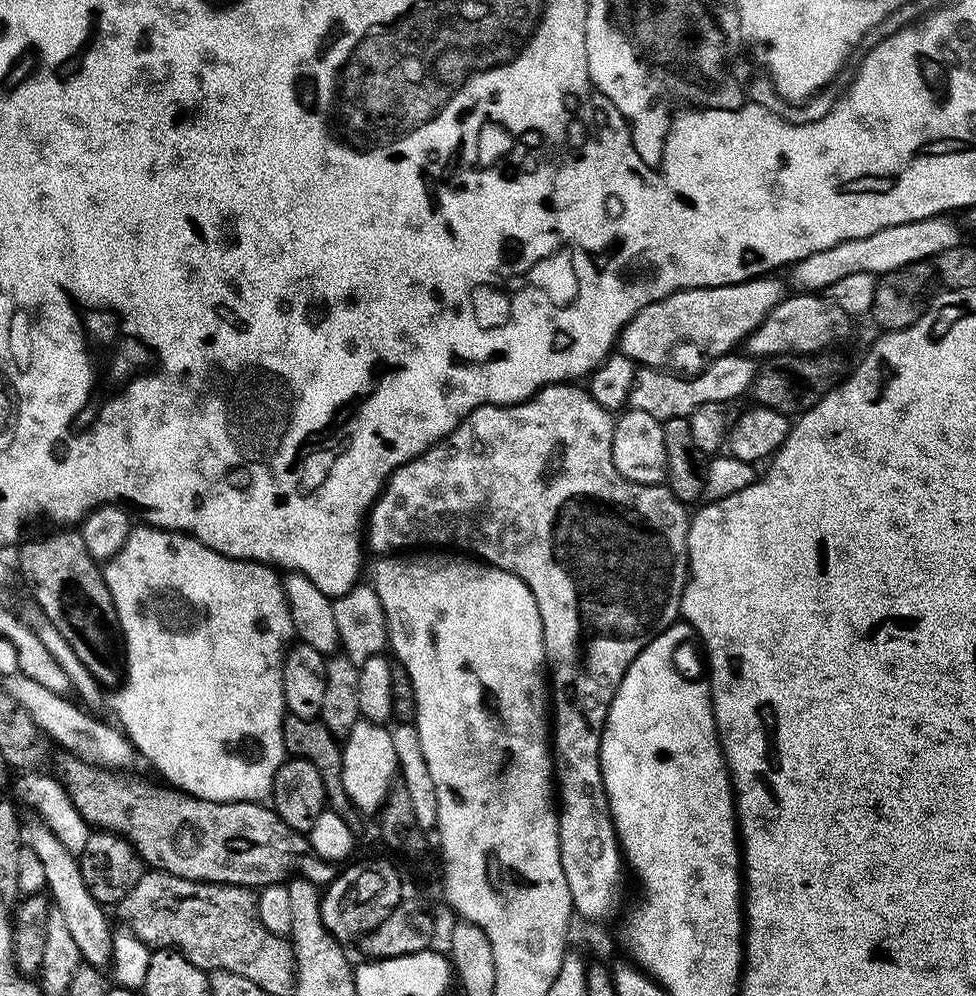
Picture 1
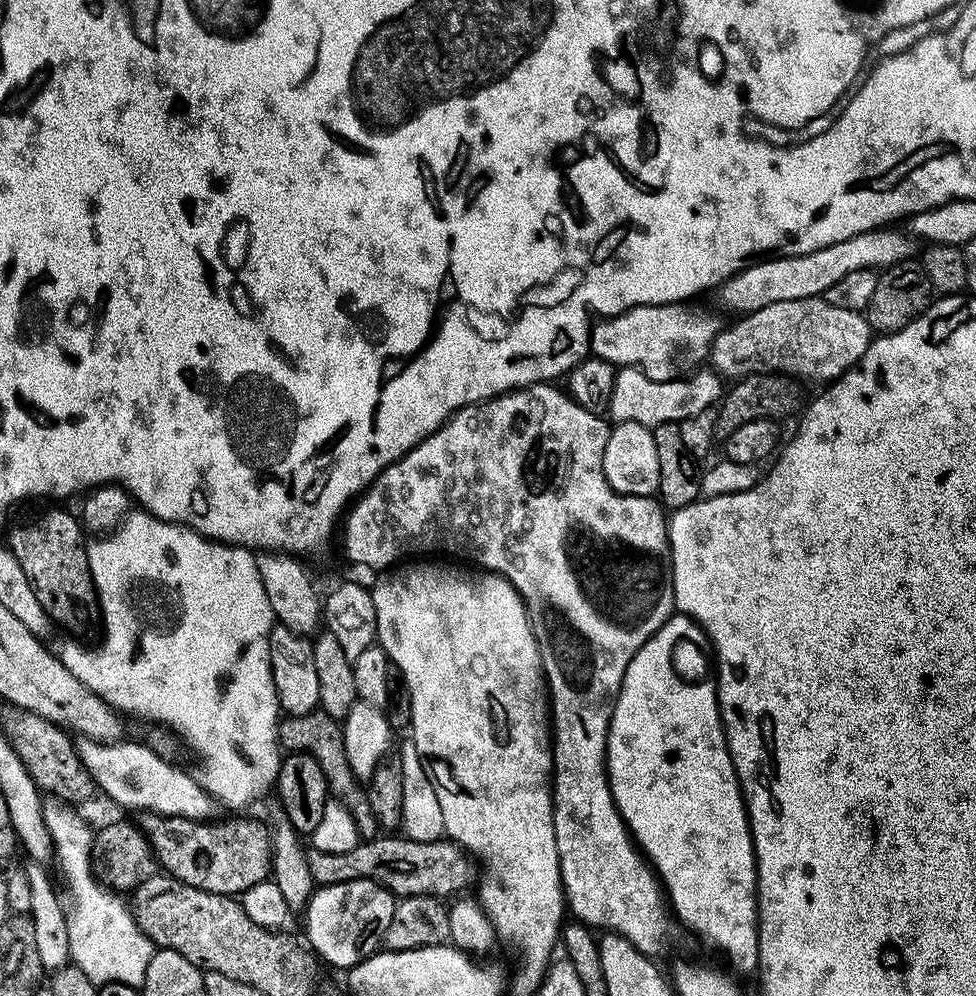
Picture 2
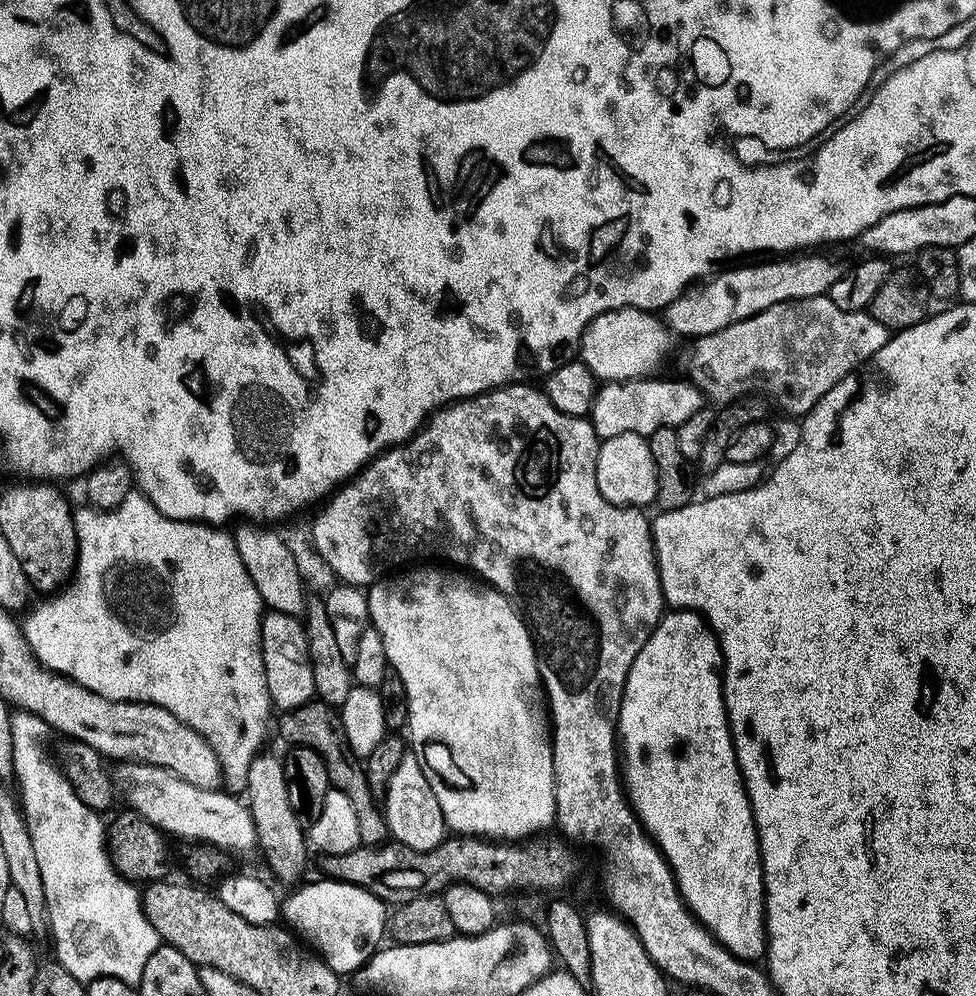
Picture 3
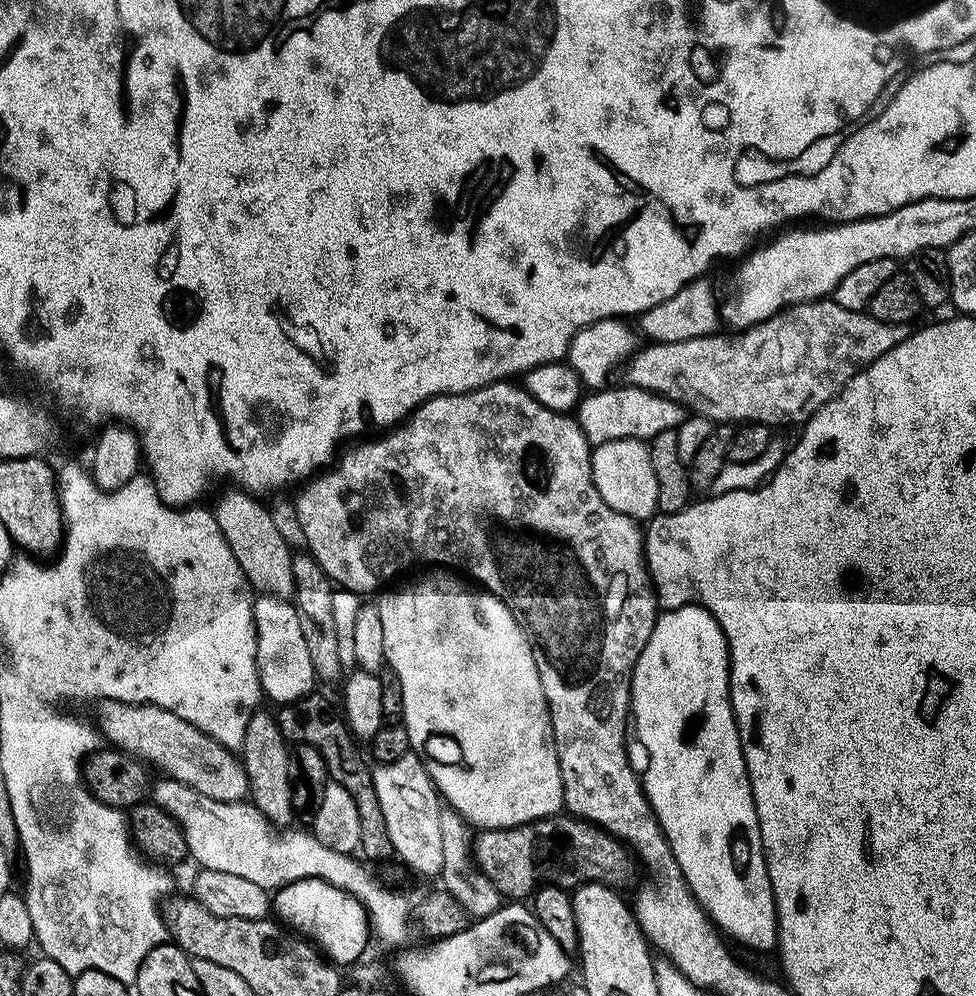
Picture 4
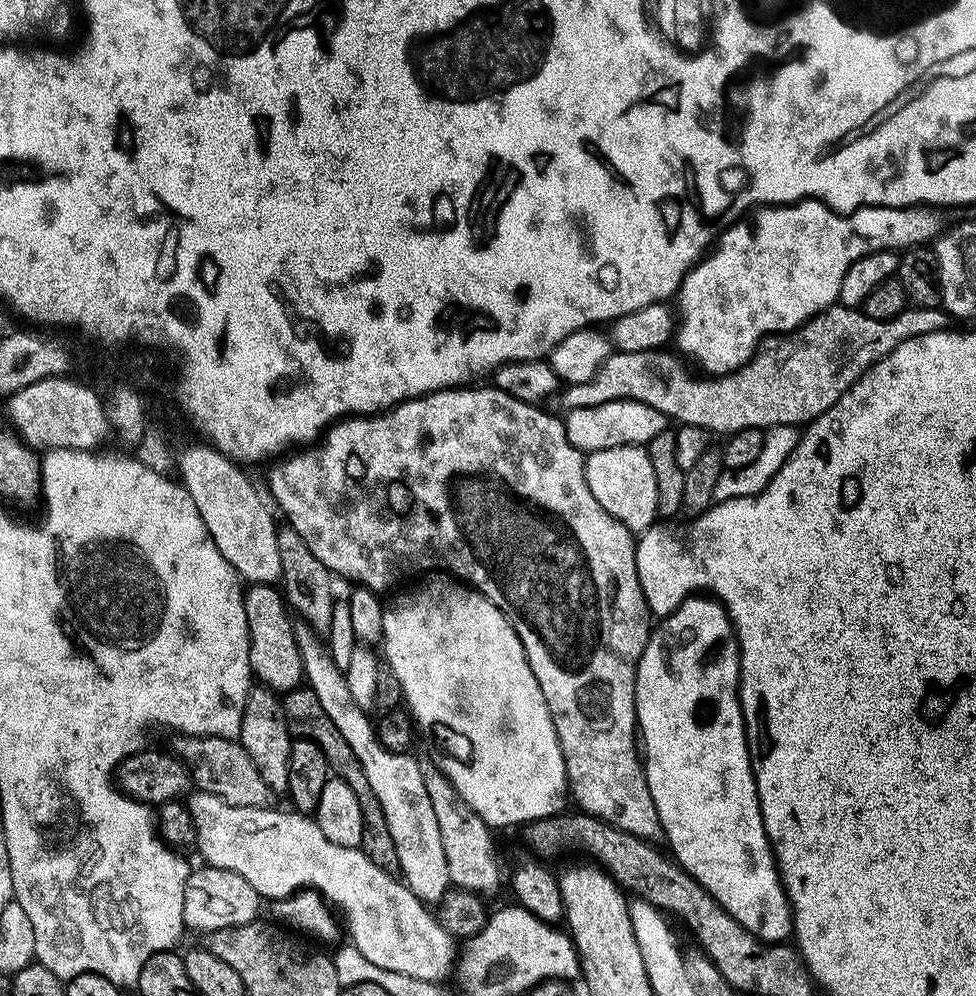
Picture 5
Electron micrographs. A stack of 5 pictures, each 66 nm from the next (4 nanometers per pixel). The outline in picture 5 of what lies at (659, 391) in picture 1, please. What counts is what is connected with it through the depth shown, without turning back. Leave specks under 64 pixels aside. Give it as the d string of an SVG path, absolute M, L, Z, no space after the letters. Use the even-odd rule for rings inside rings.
M615 400L602 406L571 409L564 420L564 429L572 445L587 454L627 444L647 446L654 437L665 432L669 424L668 417L654 410L654 406L646 406L637 400Z

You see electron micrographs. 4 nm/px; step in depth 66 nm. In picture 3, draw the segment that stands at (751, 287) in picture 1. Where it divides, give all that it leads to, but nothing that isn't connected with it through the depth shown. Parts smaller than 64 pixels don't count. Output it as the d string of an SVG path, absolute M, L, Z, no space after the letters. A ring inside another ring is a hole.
M615 308L606 310L589 322L580 335L578 359L592 371L600 382L613 380L639 380L652 372L672 348L673 333L659 315L643 308Z

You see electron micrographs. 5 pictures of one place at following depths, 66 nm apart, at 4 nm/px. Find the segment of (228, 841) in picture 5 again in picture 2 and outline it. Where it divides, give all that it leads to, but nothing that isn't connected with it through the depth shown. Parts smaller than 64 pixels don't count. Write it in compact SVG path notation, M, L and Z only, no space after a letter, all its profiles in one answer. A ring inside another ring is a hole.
M80 738L75 741L76 753L81 762L86 766L96 783L97 789L105 792L116 804L126 808L144 808L149 813L157 816L185 816L191 820L208 820L211 817L213 797L208 795L204 785L195 775L187 776L180 768L175 768L168 760L163 760L152 748L144 744L135 744L131 738L115 741L111 744L101 744L99 740Z

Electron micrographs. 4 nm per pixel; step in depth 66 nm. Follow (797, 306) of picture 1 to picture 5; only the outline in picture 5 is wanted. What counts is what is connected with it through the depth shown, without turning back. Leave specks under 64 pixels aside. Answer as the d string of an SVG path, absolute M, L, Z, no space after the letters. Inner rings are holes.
M833 306L819 312L811 320L807 320L800 328L792 332L765 336L756 347L756 352L736 372L727 372L722 376L701 378L688 373L689 365L679 355L668 350L655 352L617 352L609 351L606 362L598 366L594 378L588 382L569 384L559 393L558 401L564 410L585 408L586 406L602 406L615 400L637 400L646 406L654 406L669 421L677 425L689 424L702 426L709 434L724 432L731 434L747 428L767 430L783 424L807 426L818 419L867 368L873 368L886 354L890 354L902 342L910 338L918 338L922 334L934 334L945 331L949 327L950 317L939 307L918 308L909 306L889 320L870 318L860 308Z

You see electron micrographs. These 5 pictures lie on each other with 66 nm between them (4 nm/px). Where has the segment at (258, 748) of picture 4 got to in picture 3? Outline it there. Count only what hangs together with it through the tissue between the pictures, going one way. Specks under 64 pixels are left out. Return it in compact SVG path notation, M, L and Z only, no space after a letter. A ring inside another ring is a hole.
M261 751L260 755L254 758L254 762L250 762L246 785L248 812L252 815L256 827L256 843L259 851L264 851L273 874L280 880L299 881L301 879L299 876L304 872L304 859L310 856L306 828L294 814L294 806L290 806L283 759L268 751Z

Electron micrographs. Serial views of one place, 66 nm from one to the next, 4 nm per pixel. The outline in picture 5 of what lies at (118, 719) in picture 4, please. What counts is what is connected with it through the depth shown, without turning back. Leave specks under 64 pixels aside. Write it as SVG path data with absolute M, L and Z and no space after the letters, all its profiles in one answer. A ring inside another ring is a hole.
M183 734L175 737L176 741L170 745L171 751L179 756L180 761L188 767L188 775L192 783L201 792L209 792L222 802L230 806L250 806L251 808L263 808L269 803L270 793L266 782L262 782L262 774L258 774L258 766L250 762L250 754L240 745L239 739L226 736L186 736Z

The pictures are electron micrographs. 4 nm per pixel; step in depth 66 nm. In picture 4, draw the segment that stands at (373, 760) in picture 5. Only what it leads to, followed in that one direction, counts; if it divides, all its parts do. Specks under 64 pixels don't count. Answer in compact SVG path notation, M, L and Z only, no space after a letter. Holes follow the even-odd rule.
M413 751L407 752L405 756L389 764L377 763L372 768L372 777L395 855L401 856L405 866L413 868L420 876L439 877L443 864L439 826L442 797L424 768L423 759Z

